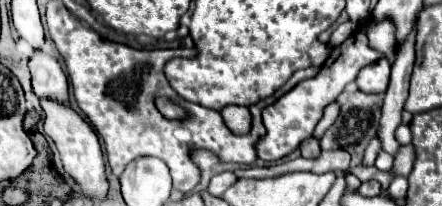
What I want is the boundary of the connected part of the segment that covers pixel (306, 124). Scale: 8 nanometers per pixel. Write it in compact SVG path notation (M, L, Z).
M362 23L356 33L352 33L342 45L334 47L328 61L322 65L322 69L318 71L316 77L300 81L292 91L288 91L276 103L263 109L262 120L266 127L266 135L256 141L258 159L278 161L278 159L290 155L296 147L300 147L300 143L312 135L316 123L320 121L320 117L324 113L324 107L338 99L338 95L346 89L348 83L352 83L356 79L356 75L360 73L362 67L376 63L378 59L384 57L384 53L380 53L368 45L366 29L368 29L368 23Z

